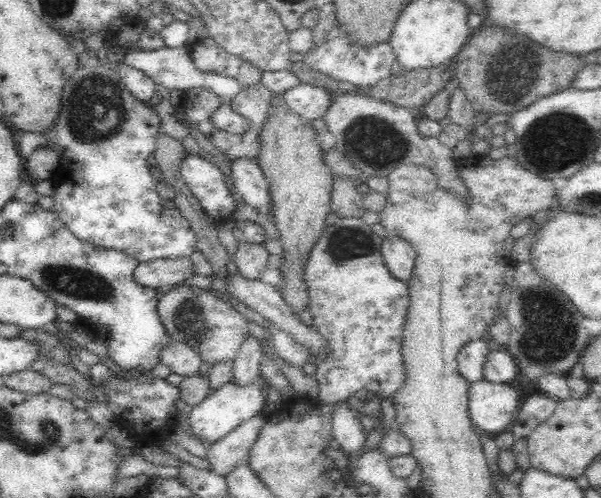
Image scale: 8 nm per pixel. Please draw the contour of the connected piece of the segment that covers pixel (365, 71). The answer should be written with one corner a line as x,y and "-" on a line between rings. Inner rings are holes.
335,25
328,34
328,40
322,42
320,48
316,48
314,52
307,54
303,62
308,64
311,69
315,68
316,71
323,72
333,79
349,82
358,90
362,90
368,87
372,88
375,84
390,76
390,68
392,68
395,60
395,55
388,42
378,44
378,46
370,46
370,48
359,48
353,46
349,42
347,33

